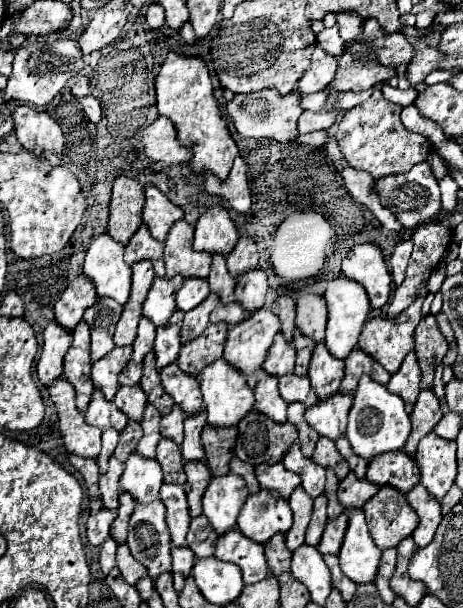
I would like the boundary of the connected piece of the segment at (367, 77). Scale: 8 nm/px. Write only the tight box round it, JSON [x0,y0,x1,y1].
[328,44,396,92]

